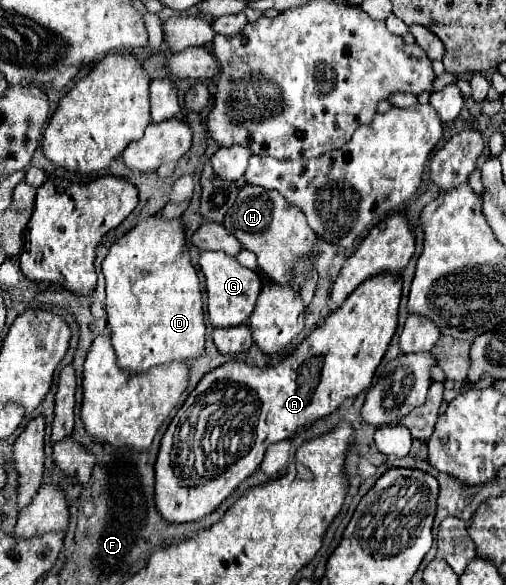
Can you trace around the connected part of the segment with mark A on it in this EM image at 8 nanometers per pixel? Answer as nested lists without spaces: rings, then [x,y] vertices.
[[[398,275],[370,277],[284,361],[270,367],[228,361],[206,373],[170,421],[160,443],[156,461],[160,515],[170,523],[206,517],[258,469],[272,443],[292,437],[298,427],[330,415],[344,399],[368,389],[396,333],[400,297]]]

